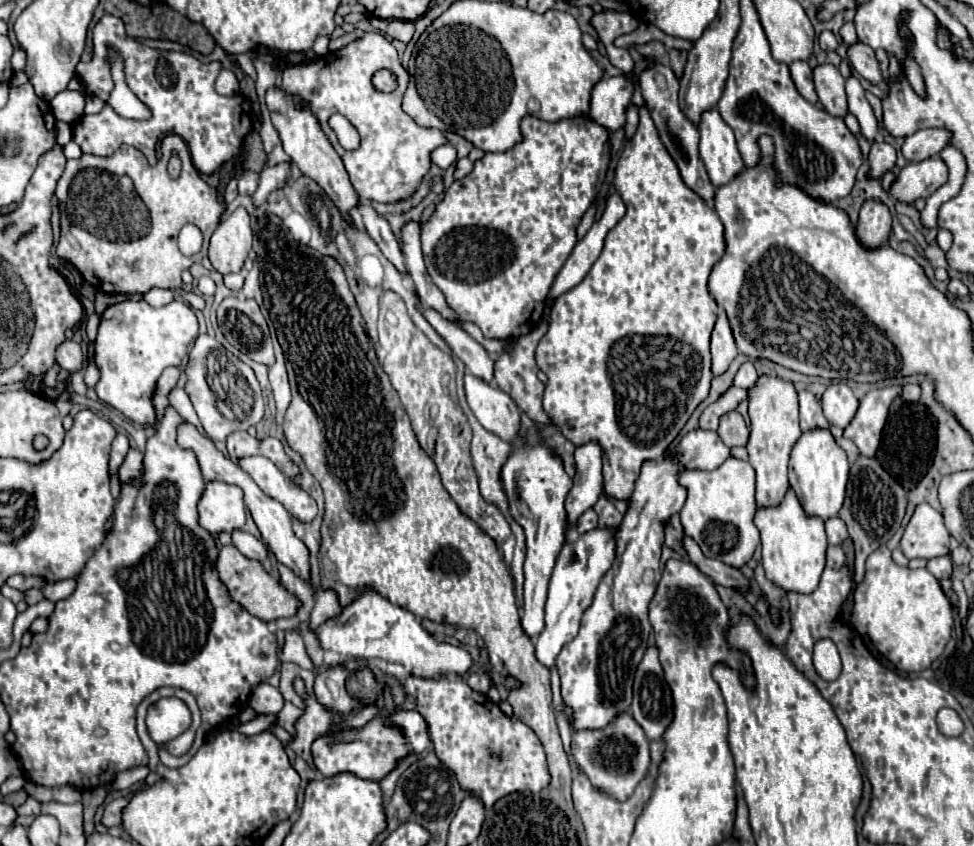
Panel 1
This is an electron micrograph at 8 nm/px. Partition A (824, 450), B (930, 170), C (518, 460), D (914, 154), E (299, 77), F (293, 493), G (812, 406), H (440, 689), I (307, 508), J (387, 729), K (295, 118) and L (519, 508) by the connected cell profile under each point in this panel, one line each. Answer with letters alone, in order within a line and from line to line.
A
B
C L
D
E
F I
G
H
J
K

